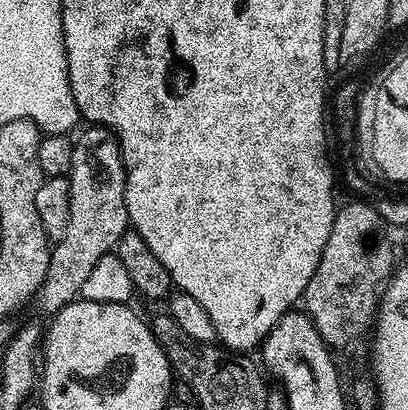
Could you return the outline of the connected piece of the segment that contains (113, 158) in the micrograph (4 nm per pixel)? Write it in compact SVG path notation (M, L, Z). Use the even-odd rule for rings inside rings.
M93 124L85 127L87 130L83 132L79 138L74 142L74 151L72 152L72 168L69 172L70 180L70 211L68 212L68 232L64 232L64 240L53 243L50 252L50 267L46 269L44 280L38 286L38 293L36 295L36 303L40 309L46 313L46 316L53 316L58 311L63 310L69 302L75 301L81 295L84 288L84 280L88 280L88 275L92 273L92 268L96 268L96 263L105 256L111 253L117 247L120 236L124 234L126 229L130 226L130 217L128 216L128 208L126 207L126 165L122 162L122 150L118 147L118 139L115 138L112 131L107 130L104 126L95 126Z

